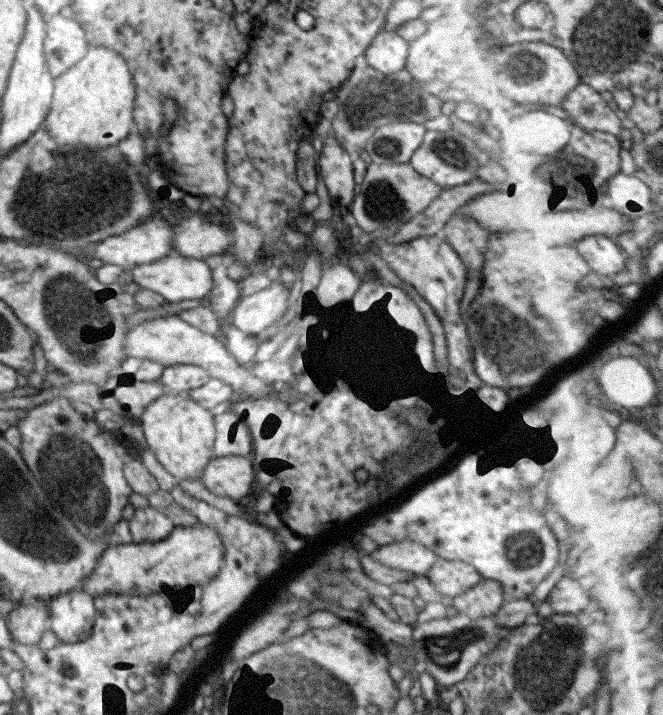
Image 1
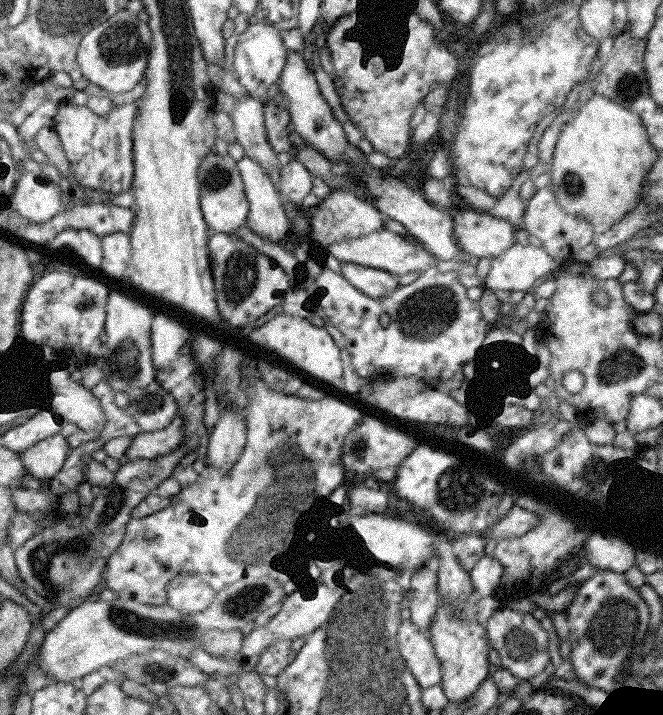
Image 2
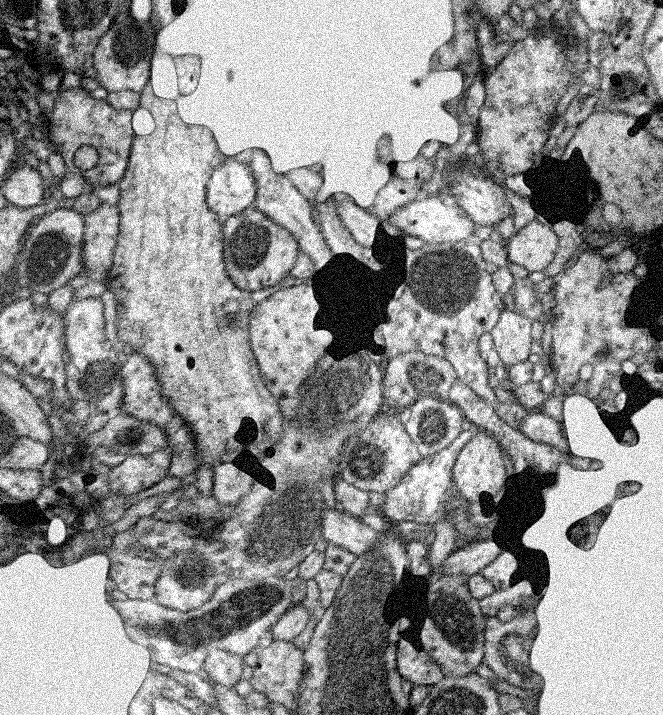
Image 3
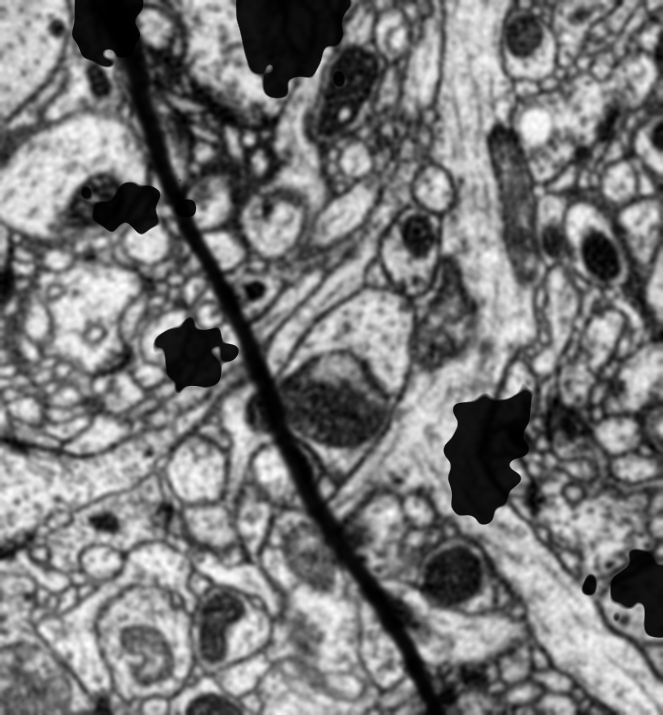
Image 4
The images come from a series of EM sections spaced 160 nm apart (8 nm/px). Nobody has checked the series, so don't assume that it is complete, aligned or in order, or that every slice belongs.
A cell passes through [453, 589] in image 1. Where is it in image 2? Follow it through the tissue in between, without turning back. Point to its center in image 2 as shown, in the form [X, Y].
[190, 594]

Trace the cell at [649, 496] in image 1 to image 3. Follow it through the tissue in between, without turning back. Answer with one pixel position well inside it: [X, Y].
[27, 454]

